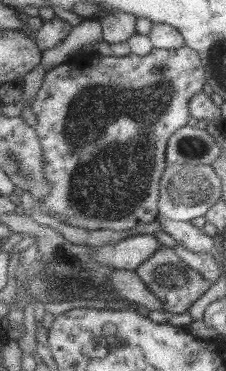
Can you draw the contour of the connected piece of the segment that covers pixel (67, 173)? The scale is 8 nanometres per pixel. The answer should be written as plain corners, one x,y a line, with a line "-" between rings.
187,45
172,49
153,47
146,55
104,56
87,52
79,54
76,59
54,66
43,76
43,83
37,96
32,101
32,112
37,116
37,130
42,148
43,172
50,184
50,191
39,200
38,212
54,216
63,224
78,226
85,230
133,230
139,224
149,224
158,219
158,202
160,199
160,180
166,169
166,148
169,137
181,126
185,126
190,116
189,99
201,91
207,83
205,67
198,52

